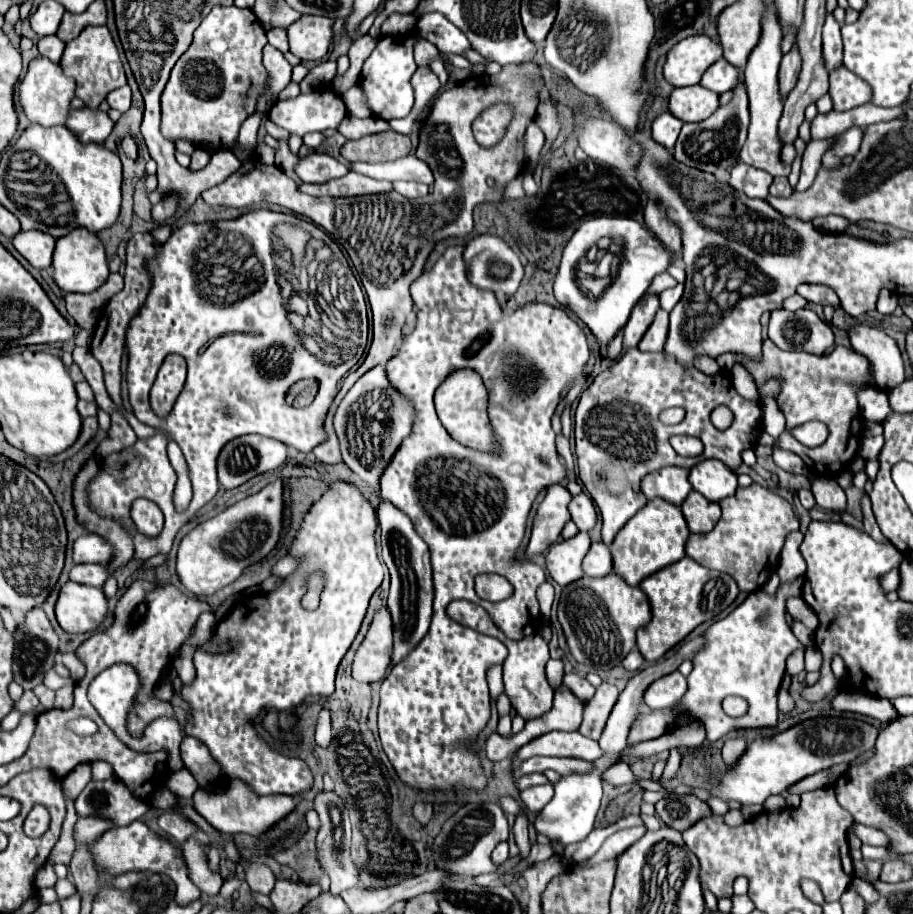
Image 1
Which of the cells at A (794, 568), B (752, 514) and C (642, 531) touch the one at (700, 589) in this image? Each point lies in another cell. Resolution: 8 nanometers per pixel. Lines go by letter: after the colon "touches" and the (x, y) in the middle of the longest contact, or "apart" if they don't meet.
A: apart
B: touches (714, 569)
C: touches (660, 569)

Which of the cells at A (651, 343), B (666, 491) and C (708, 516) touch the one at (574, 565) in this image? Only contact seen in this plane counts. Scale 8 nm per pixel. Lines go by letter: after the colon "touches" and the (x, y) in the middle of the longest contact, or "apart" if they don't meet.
A: apart
B: apart
C: apart

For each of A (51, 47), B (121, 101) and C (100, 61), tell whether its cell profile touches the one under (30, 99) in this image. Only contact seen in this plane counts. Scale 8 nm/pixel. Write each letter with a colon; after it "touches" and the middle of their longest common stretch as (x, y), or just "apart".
A: touches (49, 59)
B: apart
C: touches (69, 75)

